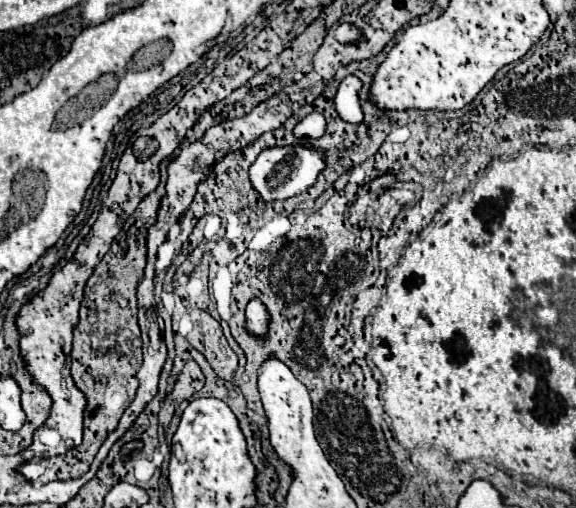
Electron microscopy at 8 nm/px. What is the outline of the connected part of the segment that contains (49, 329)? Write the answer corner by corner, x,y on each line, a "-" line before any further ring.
130,150
124,152
116,180
112,182
108,196
102,204
102,212
92,226
90,234
86,236
84,244
80,244
74,260
70,260
60,272
56,272
50,280
50,284
40,290
28,304
22,306
18,316
18,330
22,334
20,348
22,356
26,360
26,366
40,386
46,388
46,392
52,396
54,406
50,412
50,418
44,422
42,428
38,428
33,435
33,442
28,450
36,450
36,456
58,456
68,452
70,448
80,446
82,442
82,416
86,408
86,396
76,388
72,376
70,376
70,350
72,350
72,330
78,324
78,308
84,298
84,286
88,278
92,276
98,262
108,252
108,246
116,238
116,234
122,230
122,224
126,218
138,208
142,198
146,198
150,192
156,190
160,184
160,170
158,162
162,160
160,154
154,154
150,158
152,162
136,162

